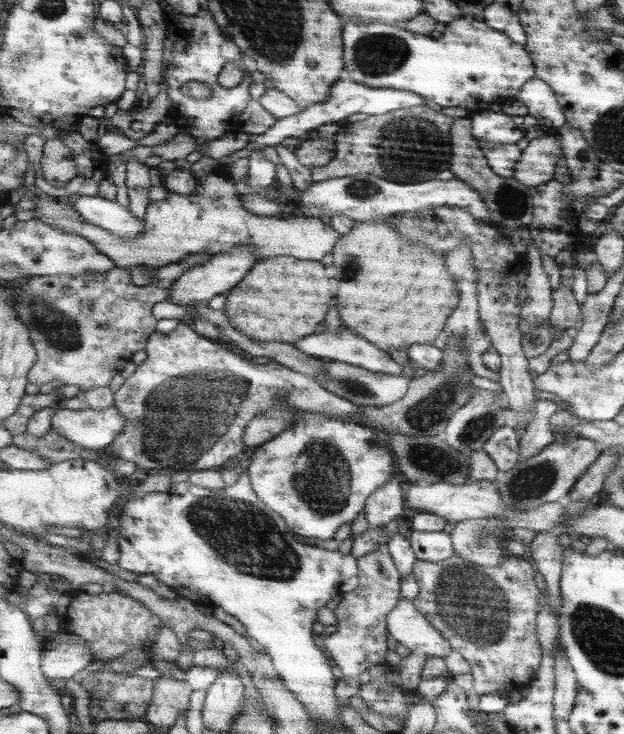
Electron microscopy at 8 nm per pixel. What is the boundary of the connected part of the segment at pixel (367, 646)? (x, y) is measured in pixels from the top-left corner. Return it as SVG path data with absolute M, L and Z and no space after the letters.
M386 543L356 559L357 586L344 592L332 610L336 624L335 632L322 636L323 648L327 657L335 663L338 675L351 678L363 677L366 669L373 664L386 664L385 653L388 642L385 634L385 616L395 606L400 589L400 576L387 552Z

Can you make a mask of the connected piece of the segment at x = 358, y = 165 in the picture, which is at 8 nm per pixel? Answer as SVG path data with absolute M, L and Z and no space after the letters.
M426 105L403 107L385 114L366 116L363 120L341 124L331 137L335 156L326 166L310 170L312 182L351 176L353 173L371 173L377 178L398 185L415 184L435 178L437 172L448 170L450 159L449 127L453 118L429 109Z

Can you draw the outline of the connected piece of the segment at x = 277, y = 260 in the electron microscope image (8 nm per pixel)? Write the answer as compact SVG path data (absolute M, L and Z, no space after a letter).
M291 255L260 260L243 282L233 288L224 308L237 330L257 340L291 343L315 330L331 304L331 286L319 262L307 262Z

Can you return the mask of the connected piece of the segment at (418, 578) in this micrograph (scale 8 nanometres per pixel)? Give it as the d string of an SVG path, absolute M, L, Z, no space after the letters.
M505 554L495 566L479 566L451 555L439 562L416 559L411 575L418 586L413 604L449 643L449 647L468 663L475 694L520 691L533 680L541 648L536 637L537 598L541 594L535 583L534 568L529 561Z

